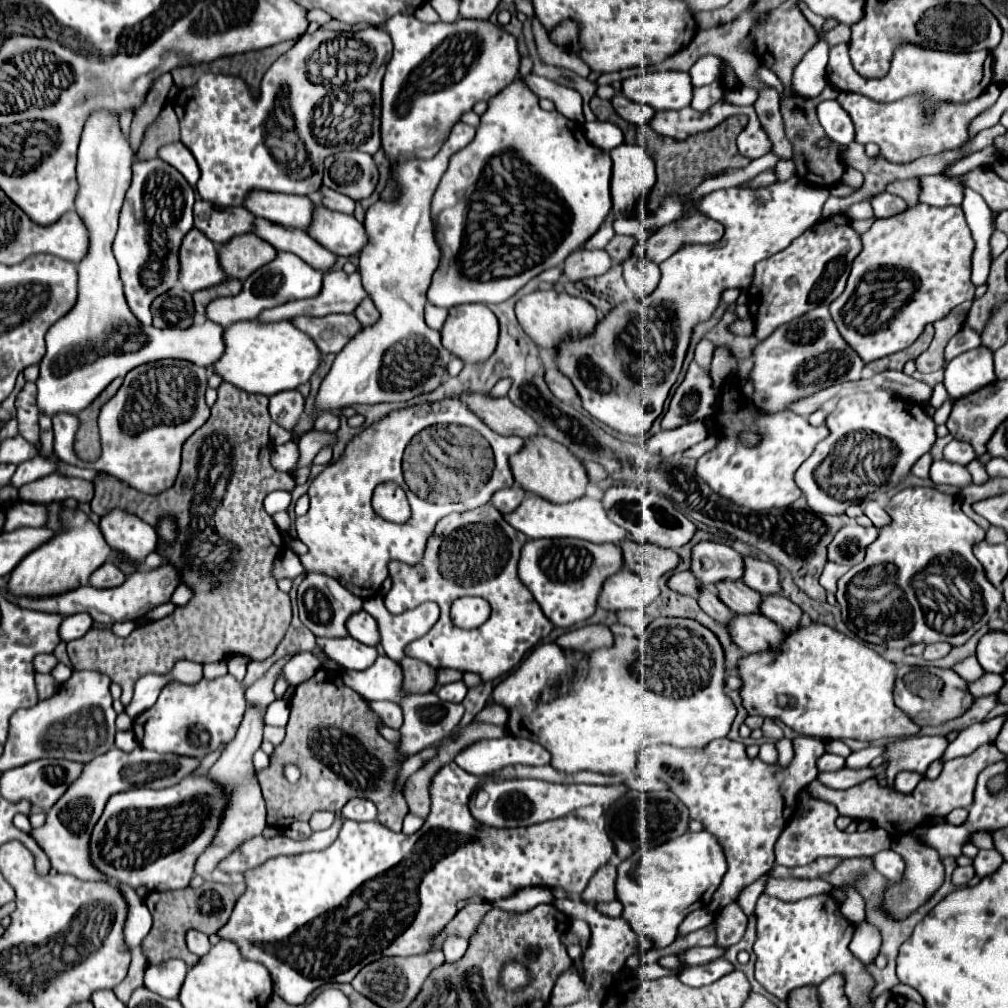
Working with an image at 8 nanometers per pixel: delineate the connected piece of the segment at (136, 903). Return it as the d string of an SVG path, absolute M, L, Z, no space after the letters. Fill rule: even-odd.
M115 882L127 902L127 920L123 928L123 940L129 950L139 946L152 927L152 916L144 900L137 895L131 886Z

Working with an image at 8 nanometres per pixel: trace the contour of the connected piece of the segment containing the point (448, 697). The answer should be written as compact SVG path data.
M451 682L451 684L439 686L435 692L445 702L463 702L463 698L467 694L467 686L465 686L465 682Z

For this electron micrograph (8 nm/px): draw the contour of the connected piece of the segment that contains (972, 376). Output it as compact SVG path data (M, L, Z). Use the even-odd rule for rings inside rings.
M985 346L953 358L945 366L945 388L951 398L963 398L995 380L993 352Z

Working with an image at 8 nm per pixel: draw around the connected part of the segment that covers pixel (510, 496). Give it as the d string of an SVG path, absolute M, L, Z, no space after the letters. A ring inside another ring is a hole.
M515 484L511 490L499 490L499 494L495 494L495 498L491 500L495 504L495 508L501 514L511 514L513 510L519 508L519 504L525 500L525 492Z

